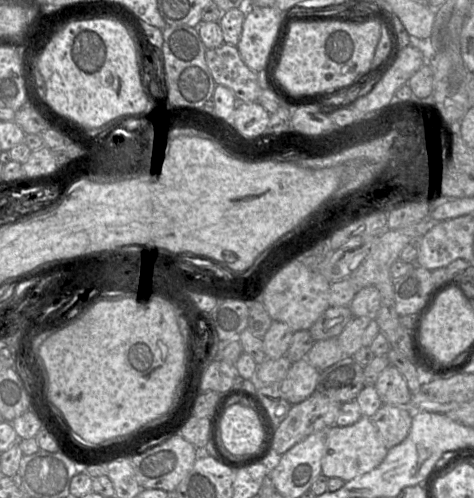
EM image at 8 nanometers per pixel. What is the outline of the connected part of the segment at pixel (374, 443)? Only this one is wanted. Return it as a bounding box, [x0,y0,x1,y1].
[322,416,388,482]

